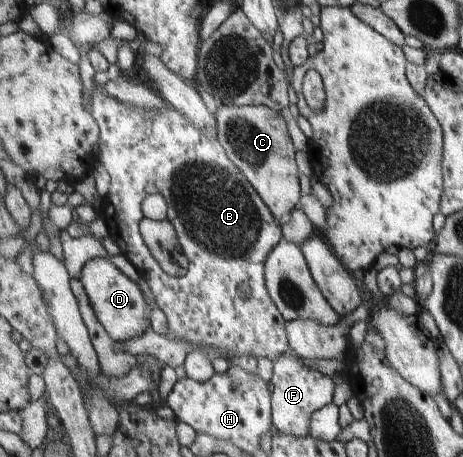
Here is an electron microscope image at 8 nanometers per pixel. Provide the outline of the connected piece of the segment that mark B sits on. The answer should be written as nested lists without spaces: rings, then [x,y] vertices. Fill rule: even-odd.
[[[93,85],[90,103],[83,100],[83,106],[99,124],[99,158],[111,176],[110,194],[105,199],[101,215],[105,217],[109,234],[119,245],[120,252],[133,264],[141,278],[147,280],[157,306],[166,313],[169,324],[167,337],[201,346],[216,346],[227,351],[227,358],[253,356],[276,362],[280,358],[278,356],[290,349],[290,344],[287,320],[267,289],[266,262],[268,255],[284,239],[282,224],[232,162],[218,136],[216,139],[206,137],[195,124],[172,107],[159,113],[148,113],[108,95],[103,86]],[[152,193],[163,194],[167,200],[167,219],[174,225],[178,240],[189,258],[189,269],[183,277],[169,275],[143,239],[140,230],[140,223],[145,219],[143,202]]]

